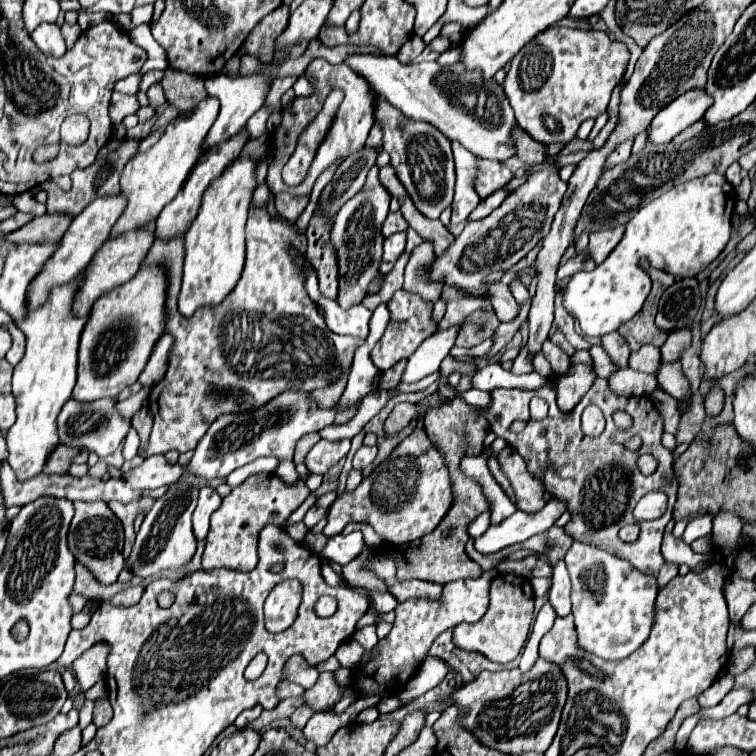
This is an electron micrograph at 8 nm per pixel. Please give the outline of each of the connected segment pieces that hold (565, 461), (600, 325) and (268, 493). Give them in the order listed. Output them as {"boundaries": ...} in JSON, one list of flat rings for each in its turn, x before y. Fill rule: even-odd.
{"boundaries":[[[551,378,549,384,535,392,527,390,493,390,493,406,489,410,481,410,483,416,489,420,491,430,505,438,515,452,523,456,527,462,527,470,533,476,539,476,543,480,545,492,549,492,553,498,563,500,567,504,567,510,571,514,571,520,565,524,565,534,569,534,573,540,579,540,589,546,603,548,623,560,629,560,635,568,641,572,653,574,659,580,659,586,665,586,669,580,677,576,677,564,663,560,661,556,661,540,667,522,673,518,673,504,677,500,677,478,673,472,673,454,661,444,661,434,663,434,663,420,661,414,657,412,657,406,651,396,619,396,609,388,609,382,605,378,595,378,593,386,587,390,587,394,581,398,577,408,565,416,559,406,557,406,557,394,555,394,555,384,557,378],[533,396,539,396,547,400,549,404,549,414,545,420,535,420,529,414,529,400],[587,404,597,404,607,420,607,426,601,436,591,438,583,434,581,430,581,414],[607,408,615,410,625,410,631,418,633,424,627,430,619,430,613,424,613,412,607,412],[513,422,525,422,525,428,521,432,513,432,511,424],[639,434,643,438,643,446,637,452,631,452,623,446,623,442,631,436],[641,454,651,454,659,460,659,468,655,474,645,476,637,468,637,458],[651,490,663,490,669,496,669,508,667,512,649,522,641,522,641,534,635,542,623,542,619,538,619,530,629,524,633,518,633,508,637,502]],[[711,172,707,176,699,176,689,182,683,182,677,188,671,188,669,192,651,200,649,204,639,208,637,214,627,222,623,240,605,258,603,264,599,264,591,272,573,274,569,278,569,282,559,288,559,292,563,292,563,308,573,316,573,320,579,322,585,336,605,336,605,334,617,330,621,324,631,320,641,310,641,306,647,300,649,290,651,290,651,278,647,272,643,272,639,268,639,258,647,258,653,268,659,268,673,276,683,276,683,278,697,276,727,246,729,236,731,236,731,216,733,216,735,204,737,204,735,188,719,172]],[[275,474,249,476,241,486,233,488,231,494,223,498,223,504,213,512,203,552,203,568,239,568,241,572,253,570,257,566,257,532,265,524,275,524,283,528,289,516,303,504,307,496,309,490,303,480,289,488,281,484]]]}

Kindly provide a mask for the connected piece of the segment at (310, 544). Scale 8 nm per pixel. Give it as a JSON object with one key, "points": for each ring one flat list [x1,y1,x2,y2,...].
{"points":[[308,531,305,539,304,539,304,546,309,548,312,552,319,553,326,545,329,537,325,536,323,533,313,533,312,531]]}

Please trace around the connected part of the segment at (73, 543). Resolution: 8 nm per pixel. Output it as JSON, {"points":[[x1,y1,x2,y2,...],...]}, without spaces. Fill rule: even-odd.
{"points":[[75,502,75,516,69,526,69,550,87,566,101,584,113,584,125,566,123,560,123,526,105,502]]}

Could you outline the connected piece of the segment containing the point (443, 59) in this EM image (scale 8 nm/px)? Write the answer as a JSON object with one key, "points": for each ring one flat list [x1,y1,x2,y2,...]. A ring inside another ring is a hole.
{"points":[[460,46,450,47,447,51,443,52,439,56,437,62,439,62,439,64,441,64,442,66,449,66,454,63,457,63,460,60,460,51]]}

